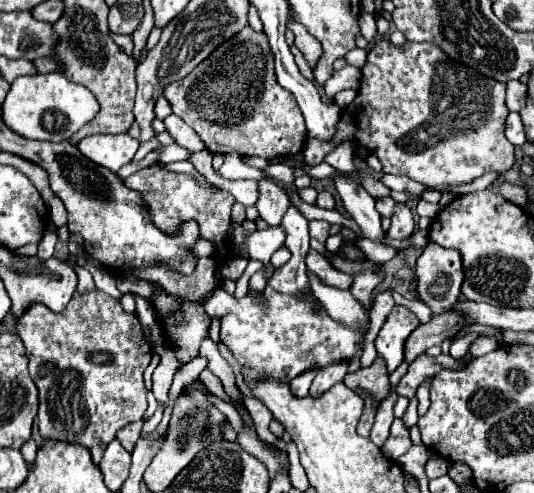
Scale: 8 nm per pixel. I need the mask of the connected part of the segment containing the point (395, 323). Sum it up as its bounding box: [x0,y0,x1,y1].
[376,305,418,373]

